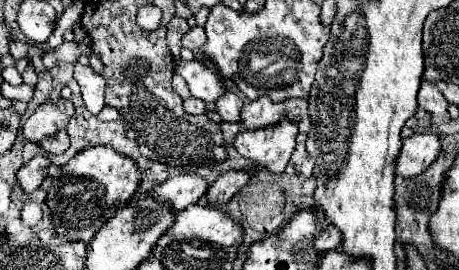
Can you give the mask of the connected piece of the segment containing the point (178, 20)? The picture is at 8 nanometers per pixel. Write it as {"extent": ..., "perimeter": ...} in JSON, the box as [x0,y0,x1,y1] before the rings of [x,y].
{"extent":[168,17,190,61],"perimeter":[[[174,17],[170,23],[168,23],[168,47],[170,47],[170,53],[174,55],[174,59],[178,61],[180,59],[180,37],[184,33],[188,33],[190,27],[186,23],[186,19],[182,17]]]}

